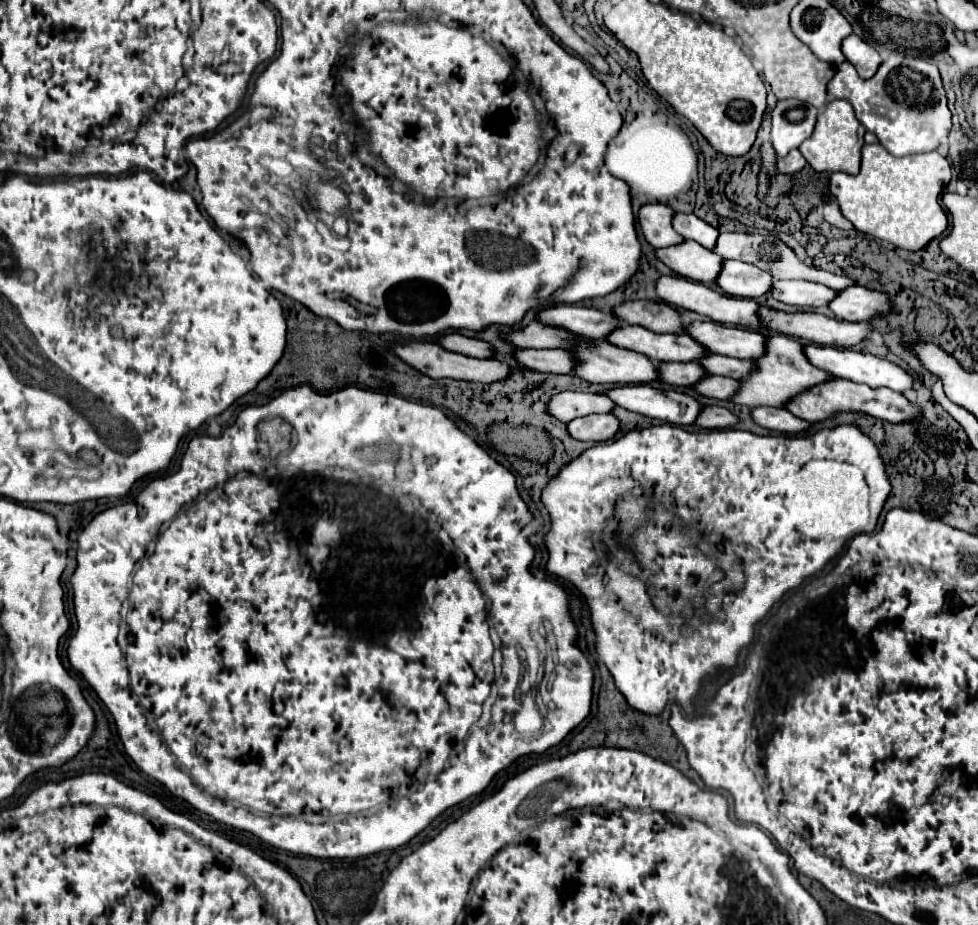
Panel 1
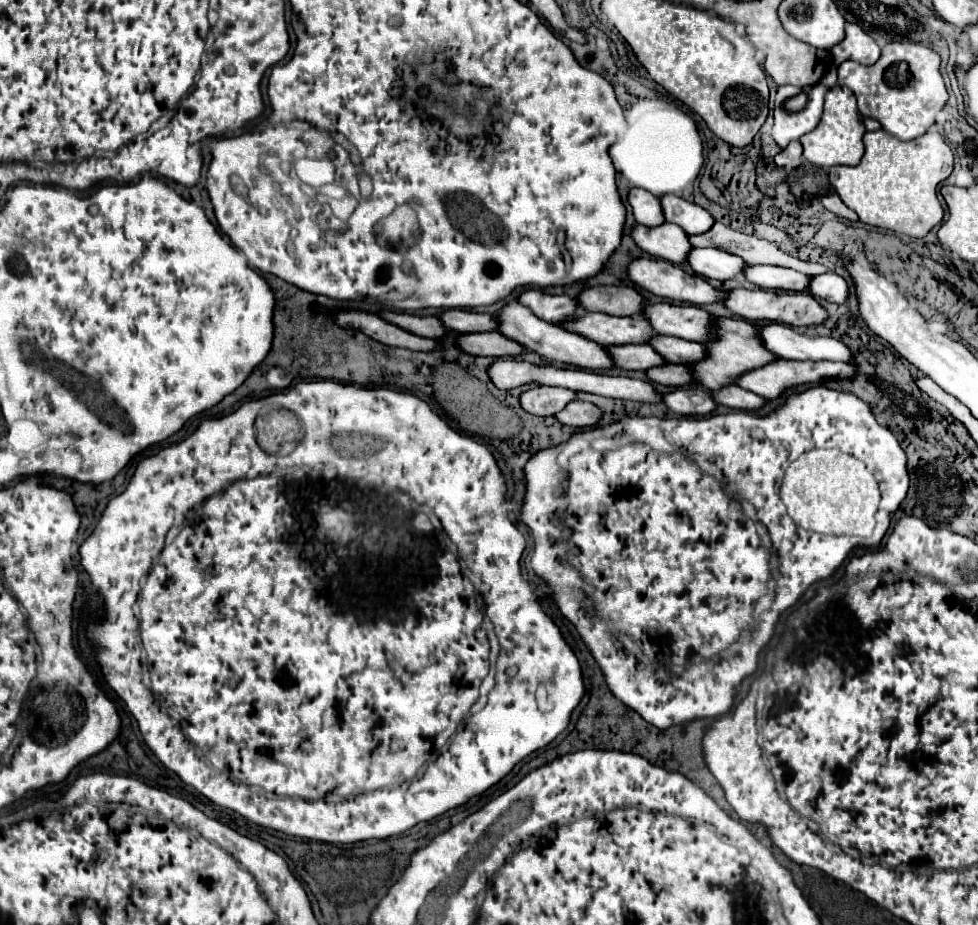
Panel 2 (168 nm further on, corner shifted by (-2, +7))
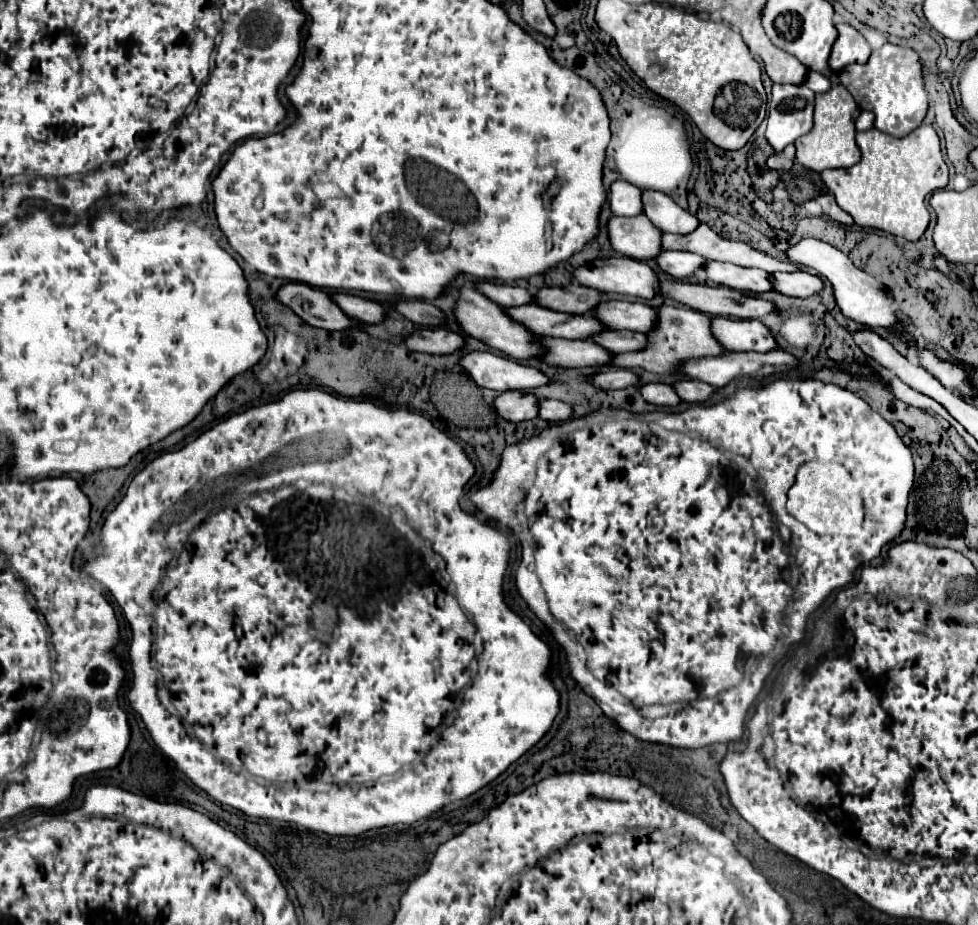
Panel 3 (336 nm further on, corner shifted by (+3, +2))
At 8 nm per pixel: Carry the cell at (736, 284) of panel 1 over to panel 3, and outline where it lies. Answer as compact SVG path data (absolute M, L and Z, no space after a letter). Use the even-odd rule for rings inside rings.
M661 251L655 261L663 273L669 273L675 279L685 279L705 265L705 259L701 259L701 255L685 251Z

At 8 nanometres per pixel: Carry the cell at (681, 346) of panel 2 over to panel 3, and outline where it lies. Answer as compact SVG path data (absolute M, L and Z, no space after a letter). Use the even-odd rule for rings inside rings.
M601 331L601 335L595 335L589 341L597 343L613 353L639 351L647 345L647 337L641 333L633 333L633 331Z

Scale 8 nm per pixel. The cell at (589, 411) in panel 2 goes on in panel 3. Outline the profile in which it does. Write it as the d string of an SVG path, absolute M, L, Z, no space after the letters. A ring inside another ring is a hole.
M541 399L539 403L539 417L545 421L567 421L571 417L571 407L563 401L555 399Z

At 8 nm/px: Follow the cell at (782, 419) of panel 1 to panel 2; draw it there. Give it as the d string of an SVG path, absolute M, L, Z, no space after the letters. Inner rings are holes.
M728 386L726 390L718 390L718 392L714 392L712 398L718 404L724 404L734 410L760 410L766 404L766 400L762 400L762 396L742 390L740 386Z

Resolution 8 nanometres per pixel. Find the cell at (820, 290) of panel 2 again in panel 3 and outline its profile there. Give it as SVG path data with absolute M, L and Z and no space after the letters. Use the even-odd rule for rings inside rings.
M807 271L771 273L769 281L773 283L773 291L779 291L787 297L811 297L823 289L821 279Z

